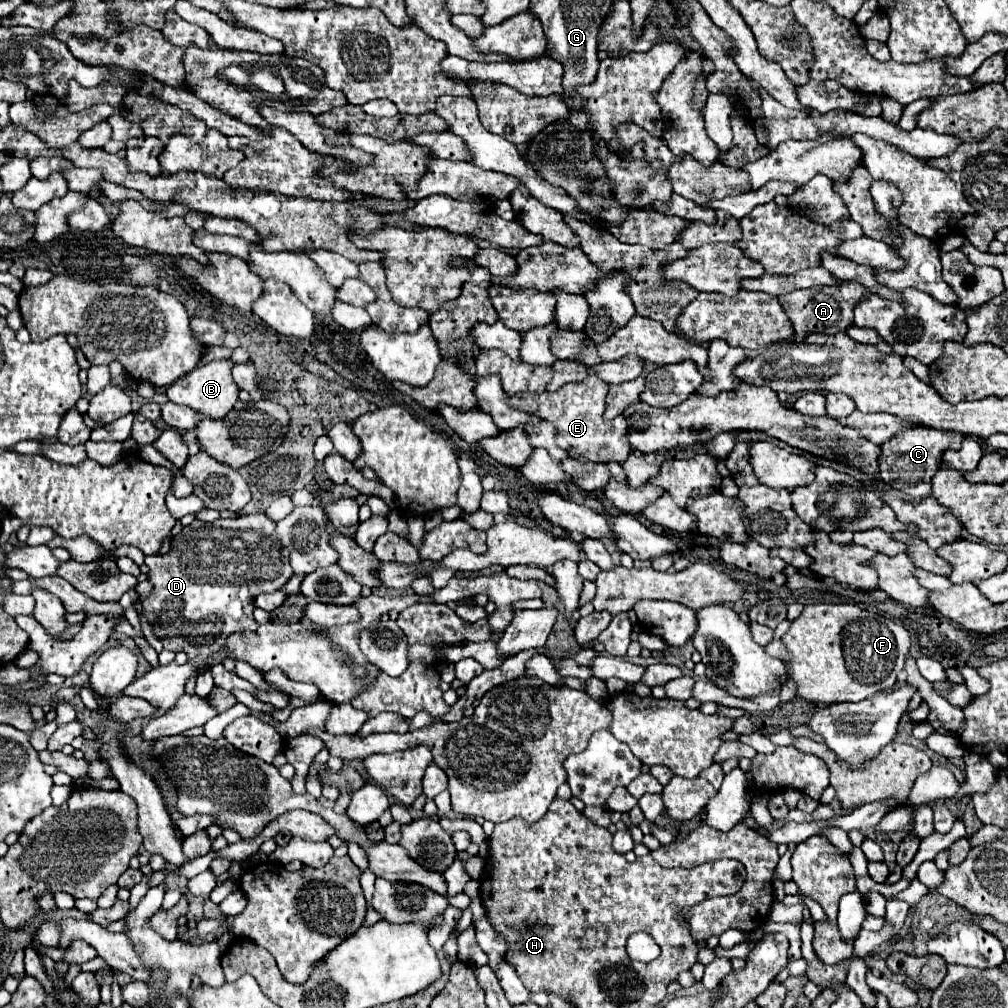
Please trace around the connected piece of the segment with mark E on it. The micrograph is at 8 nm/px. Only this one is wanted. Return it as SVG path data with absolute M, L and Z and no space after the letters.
M587 376L583 382L571 382L557 392L525 392L509 396L513 408L523 410L527 414L537 414L543 420L551 422L557 428L557 444L569 452L571 458L583 458L591 462L625 462L631 454L631 446L627 442L627 420L617 416L613 420L605 420L605 394L609 386L595 378Z

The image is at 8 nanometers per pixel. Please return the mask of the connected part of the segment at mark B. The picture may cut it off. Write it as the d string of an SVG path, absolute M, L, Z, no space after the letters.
M215 360L203 366L197 366L195 370L187 372L177 382L173 382L165 394L171 402L189 406L207 418L215 418L215 420L223 418L223 414L227 414L237 402L237 392L239 392L237 384L231 378L231 366L233 366L231 360Z

